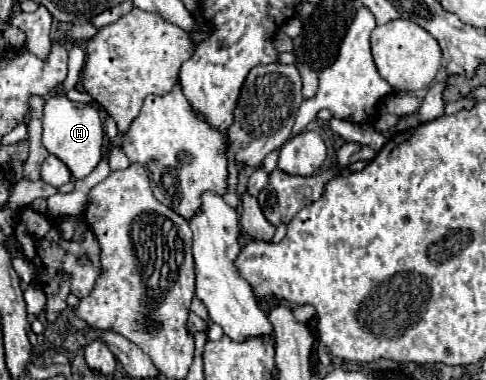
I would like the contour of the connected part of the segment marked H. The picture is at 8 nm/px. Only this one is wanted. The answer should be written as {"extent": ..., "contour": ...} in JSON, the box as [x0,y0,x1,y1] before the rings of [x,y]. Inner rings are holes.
{"extent":[43,96,103,182],"contour":[[[51,96],[43,108],[43,146],[49,154],[57,156],[71,172],[73,182],[85,180],[101,160],[103,144],[103,120],[99,112],[89,104],[69,102],[65,96]]]}

